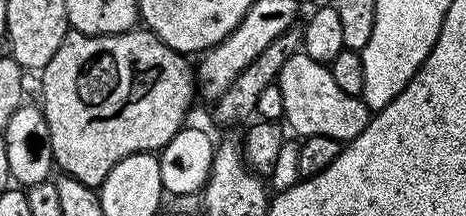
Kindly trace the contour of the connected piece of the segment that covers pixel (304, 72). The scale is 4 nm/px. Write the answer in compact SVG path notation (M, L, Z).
M293 54L284 68L280 68L276 85L280 88L284 104L282 118L285 125L290 125L302 138L332 136L337 142L345 144L360 136L371 120L372 112L361 97L348 96L348 92L341 91L336 80L332 80L329 65L312 60L312 56L307 54Z

